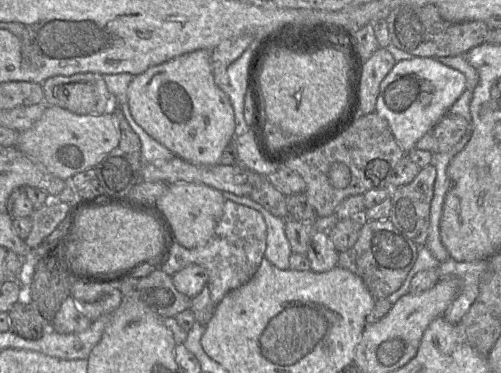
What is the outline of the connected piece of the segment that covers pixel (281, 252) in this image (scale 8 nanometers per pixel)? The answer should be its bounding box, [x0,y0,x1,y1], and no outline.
[222,192,292,270]

